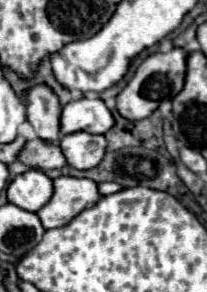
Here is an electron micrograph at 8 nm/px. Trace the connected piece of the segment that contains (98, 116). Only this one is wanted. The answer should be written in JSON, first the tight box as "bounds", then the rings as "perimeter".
{"bounds":[61,97,113,133],"perimeter":[[[83,97],[79,101],[71,101],[63,107],[61,111],[61,133],[77,133],[77,131],[87,131],[87,133],[107,133],[113,127],[113,117],[111,111],[105,107],[105,103],[95,97]]]}

